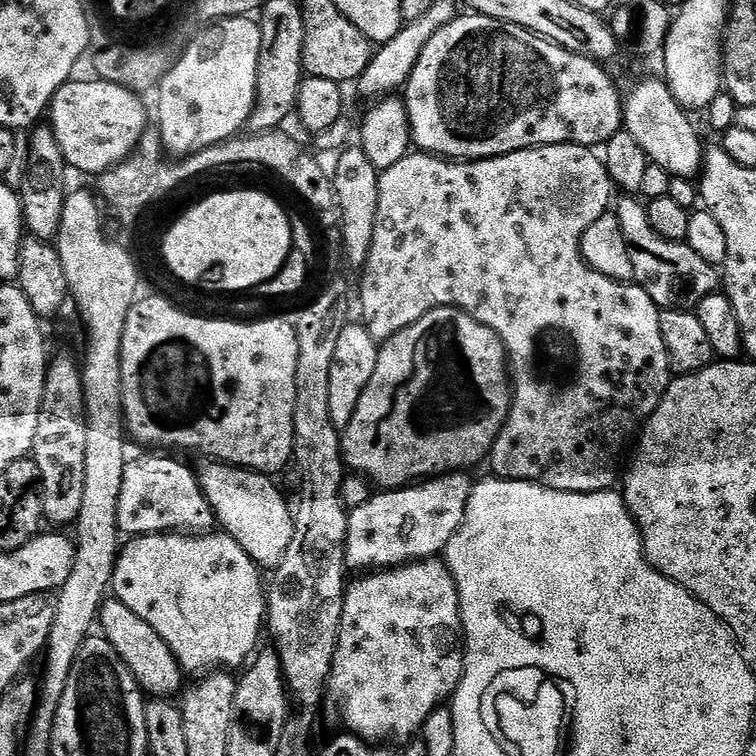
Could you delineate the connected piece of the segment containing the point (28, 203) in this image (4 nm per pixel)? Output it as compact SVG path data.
M37 126L31 129L27 137L28 161L24 167L24 177L18 185L20 209L24 215L24 227L27 235L36 236L39 240L55 241L62 222L62 206L66 195L64 188L64 172L66 165L62 146L58 146L58 138L51 127Z

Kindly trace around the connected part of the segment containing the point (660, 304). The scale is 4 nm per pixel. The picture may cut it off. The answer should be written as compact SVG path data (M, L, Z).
M624 198L618 204L615 205L614 214L622 226L622 238L626 238L626 246L630 250L635 283L644 289L644 295L649 296L657 308L666 312L687 312L721 287L722 276L717 265L706 262L706 258L698 258L686 242L666 240L657 234L648 225L648 211L639 199Z

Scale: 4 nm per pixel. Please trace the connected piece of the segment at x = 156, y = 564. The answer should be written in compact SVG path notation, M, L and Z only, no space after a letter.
M216 530L211 534L152 532L149 536L137 536L129 539L121 547L114 566L110 592L115 599L130 606L130 610L134 610L134 614L138 614L138 618L142 618L142 622L150 622L150 626L154 626L154 630L162 638L162 642L166 642L166 646L170 646L170 650L176 655L176 660L185 673L207 674L213 670L236 670L236 667L239 669L241 666L247 665L250 657L257 651L256 643L260 640L260 631L262 633L265 631L268 610L266 580L263 580L260 575L262 575L260 565L255 564L250 558L250 554L246 554L246 550L242 550L242 546L238 546L238 542L234 542L234 538L223 530Z

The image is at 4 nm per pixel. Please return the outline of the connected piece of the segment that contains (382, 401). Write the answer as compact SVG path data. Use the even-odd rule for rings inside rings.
M435 308L430 310L430 314L418 318L418 322L406 326L406 330L383 341L378 354L378 366L374 369L374 378L370 378L370 386L366 386L366 390L362 390L362 399L358 402L358 410L354 410L354 418L350 418L350 426L346 426L342 430L340 450L345 465L353 473L359 474L371 482L377 489L407 488L409 484L423 482L434 476L472 470L468 468L474 467L479 460L487 461L492 447L496 445L498 434L504 429L504 424L508 420L510 409L512 409L512 386L508 370L508 355L498 334L494 334L494 330L482 326L482 322L478 322L460 308Z

